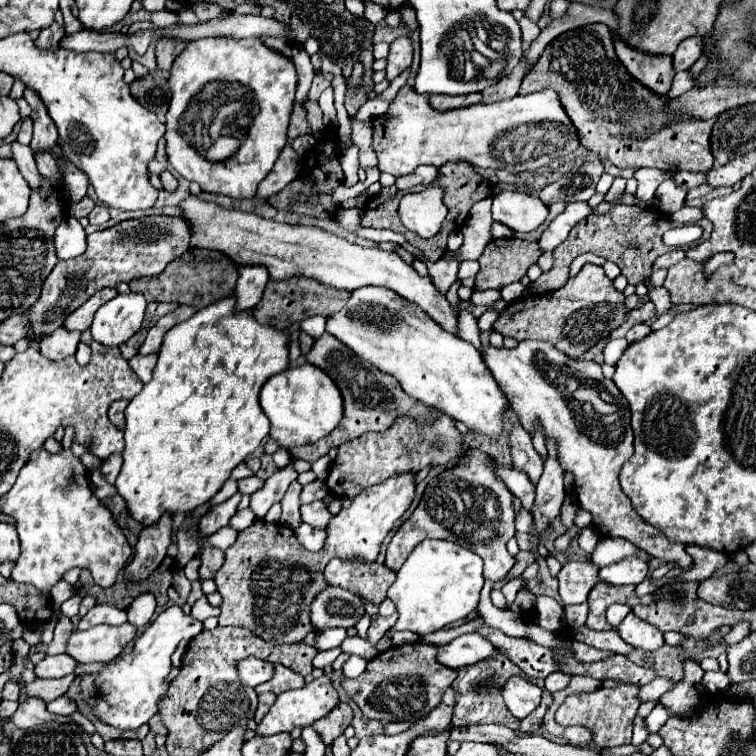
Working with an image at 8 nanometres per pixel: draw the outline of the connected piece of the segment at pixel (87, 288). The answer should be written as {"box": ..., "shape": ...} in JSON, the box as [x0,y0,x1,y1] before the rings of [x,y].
{"box":[27,216,189,342],"shape":[[[147,216],[143,220],[125,220],[113,228],[89,234],[87,250],[73,260],[57,262],[53,272],[45,278],[37,304],[27,310],[31,324],[27,338],[33,342],[37,338],[53,334],[53,330],[61,328],[63,320],[73,310],[77,310],[77,306],[81,306],[105,286],[117,288],[117,284],[131,282],[133,278],[161,274],[169,262],[189,250],[189,238],[189,224],[181,216]]]}

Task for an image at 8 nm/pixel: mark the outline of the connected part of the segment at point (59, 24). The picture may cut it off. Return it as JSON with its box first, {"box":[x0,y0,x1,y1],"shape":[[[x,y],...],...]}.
{"box":[35,12,65,50],"shape":[[[57,12],[53,24],[51,24],[49,28],[43,28],[43,30],[41,30],[41,34],[39,34],[39,38],[35,40],[35,44],[37,44],[39,48],[43,48],[43,50],[59,48],[59,40],[63,38],[63,32],[65,32],[65,28],[63,28],[63,16],[61,16],[61,12]]]}

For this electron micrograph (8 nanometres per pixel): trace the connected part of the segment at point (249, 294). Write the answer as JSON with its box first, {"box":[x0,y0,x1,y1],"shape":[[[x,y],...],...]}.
{"box":[235,265,269,312],"shape":[[[239,265],[237,272],[239,272],[239,280],[235,286],[235,300],[237,300],[235,310],[241,312],[241,310],[255,308],[263,296],[267,280],[269,280],[267,268],[265,266]]]}

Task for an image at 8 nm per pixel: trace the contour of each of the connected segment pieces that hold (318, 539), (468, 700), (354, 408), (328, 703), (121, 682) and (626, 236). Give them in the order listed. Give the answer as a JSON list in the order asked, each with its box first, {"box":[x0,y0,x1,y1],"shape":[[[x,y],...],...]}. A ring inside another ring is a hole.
[{"box":[295,522,327,552],"shape":[[[303,522],[303,524],[295,530],[295,534],[297,534],[297,540],[301,542],[301,546],[303,546],[305,550],[317,552],[317,550],[323,548],[323,544],[325,544],[327,530],[317,530],[317,528],[313,528],[313,526],[309,526],[309,524]]]},{"box":[453,652,551,734],"shape":[[[497,652],[497,656],[493,660],[485,660],[481,664],[473,664],[473,666],[467,666],[467,668],[461,668],[455,682],[453,682],[453,690],[457,694],[457,704],[455,704],[455,714],[453,714],[453,726],[469,726],[469,724],[491,724],[491,722],[497,722],[497,724],[503,724],[515,732],[521,732],[521,734],[533,734],[539,730],[539,726],[543,724],[543,716],[551,704],[551,694],[547,690],[543,690],[541,699],[541,706],[531,714],[527,716],[523,722],[517,722],[511,712],[505,708],[503,704],[503,698],[501,698],[501,688],[505,684],[505,680],[513,674],[521,674],[521,670],[509,662],[501,652]]]},{"box":[289,334,441,462],"shape":[[[323,334],[321,338],[317,338],[313,348],[311,348],[311,352],[305,358],[307,358],[307,362],[315,364],[325,374],[329,374],[331,380],[337,384],[337,388],[339,388],[339,392],[343,396],[345,412],[343,412],[341,424],[337,424],[337,428],[329,436],[323,436],[321,440],[313,442],[313,444],[305,444],[303,448],[293,448],[289,452],[293,460],[315,462],[317,458],[325,456],[331,448],[341,446],[345,440],[353,440],[353,438],[357,438],[357,436],[361,436],[365,432],[381,432],[383,428],[393,424],[395,416],[401,416],[401,414],[409,414],[413,418],[421,420],[421,422],[425,422],[429,416],[441,414],[439,410],[429,408],[425,404],[419,404],[417,400],[407,396],[393,376],[381,372],[379,368],[373,368],[373,366],[365,364],[365,360],[361,360],[353,350],[345,348],[345,344],[341,344],[335,336]]]},{"box":[255,676,339,736],"shape":[[[321,676],[321,678],[305,684],[299,690],[287,690],[283,694],[279,694],[275,704],[271,706],[271,710],[257,724],[255,736],[273,736],[273,734],[279,734],[279,732],[291,732],[293,728],[307,728],[315,720],[327,716],[337,704],[339,704],[337,690],[333,688],[333,684],[331,684],[331,680],[327,676]]]},{"box":[81,604,201,730],"shape":[[[173,604],[145,628],[143,636],[135,640],[129,654],[109,662],[95,674],[83,674],[81,698],[91,708],[93,716],[119,730],[137,730],[139,726],[147,724],[151,716],[159,712],[159,702],[167,696],[171,654],[185,636],[197,636],[201,628],[201,622],[193,620],[189,614],[183,614],[181,608]]]},{"box":[533,206,677,290],"shape":[[[617,206],[617,208],[613,208],[613,210],[605,212],[605,214],[591,214],[591,216],[583,218],[583,220],[579,220],[571,228],[569,238],[565,242],[561,242],[553,252],[555,264],[553,264],[551,272],[541,274],[541,278],[537,282],[533,282],[533,286],[543,288],[543,290],[557,290],[557,288],[565,286],[567,278],[569,278],[571,262],[579,254],[593,252],[597,256],[603,256],[605,260],[615,262],[621,268],[621,274],[629,280],[629,284],[637,286],[639,282],[644,282],[650,288],[649,278],[653,262],[661,254],[669,252],[669,246],[663,244],[663,234],[669,228],[675,228],[675,226],[677,226],[675,222],[669,222],[663,216],[659,218],[655,212],[643,210],[643,208],[637,208],[637,206]],[[633,246],[637,246],[637,248],[633,248]]]}]

